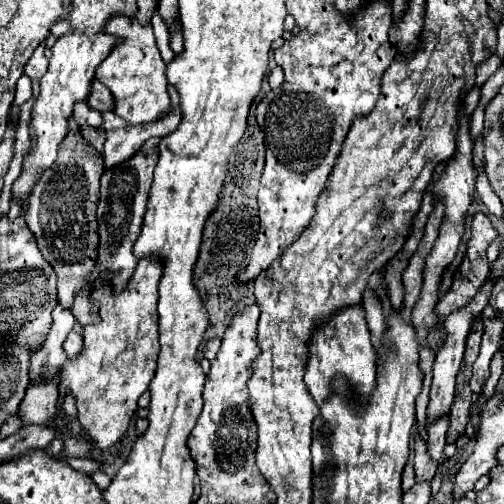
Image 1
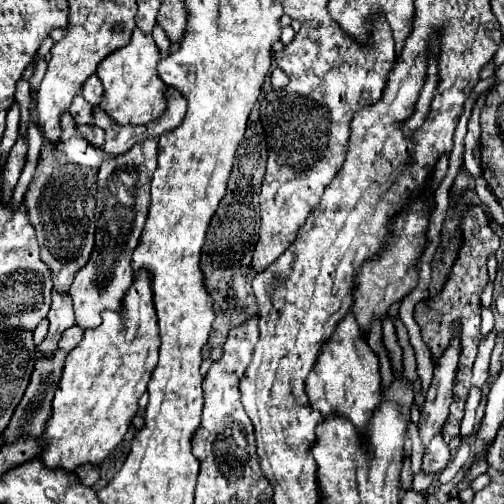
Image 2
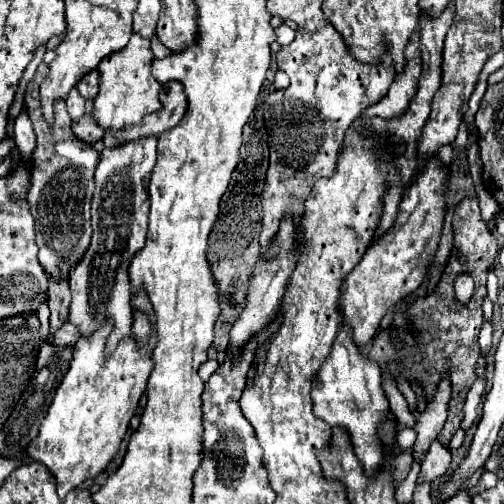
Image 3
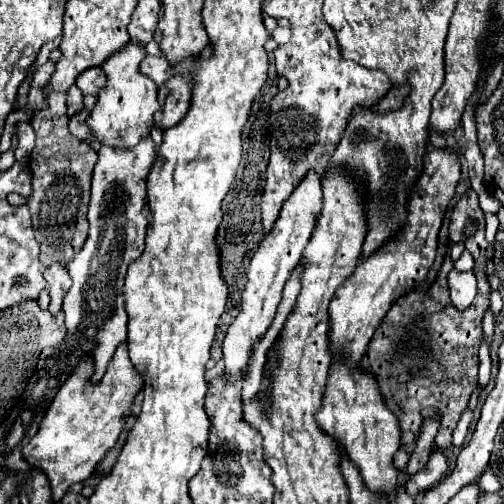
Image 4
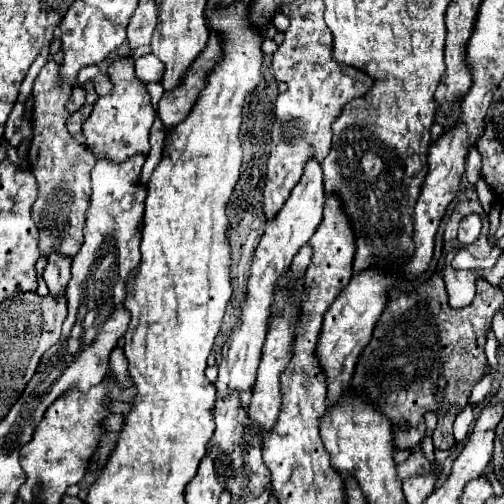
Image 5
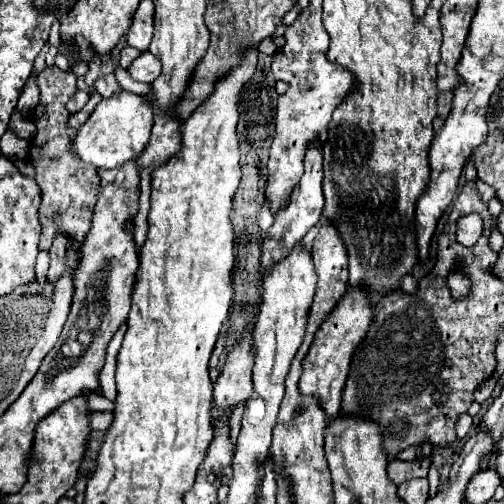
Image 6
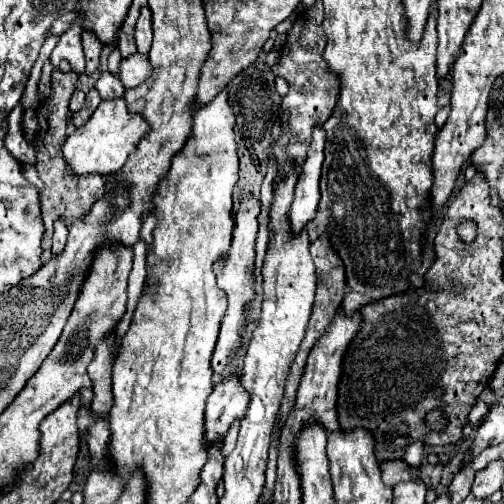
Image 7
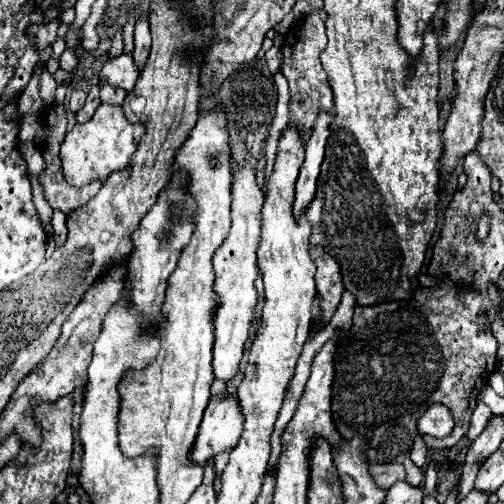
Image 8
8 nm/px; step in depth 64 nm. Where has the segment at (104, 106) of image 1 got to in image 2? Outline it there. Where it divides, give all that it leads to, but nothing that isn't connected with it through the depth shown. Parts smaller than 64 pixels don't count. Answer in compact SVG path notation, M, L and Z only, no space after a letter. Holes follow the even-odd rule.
M96 74L84 82L82 96L84 96L84 100L90 102L92 106L98 106L98 104L100 104L102 94L104 94L104 88L102 88L102 84L100 84L100 80L98 80Z

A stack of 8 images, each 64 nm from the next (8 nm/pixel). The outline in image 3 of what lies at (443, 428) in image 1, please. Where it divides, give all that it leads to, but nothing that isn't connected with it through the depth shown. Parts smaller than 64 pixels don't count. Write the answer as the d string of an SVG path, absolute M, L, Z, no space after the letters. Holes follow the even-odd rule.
M432 442L420 468L418 484L434 482L436 478L442 478L448 468L450 468L450 450L444 448L440 442Z

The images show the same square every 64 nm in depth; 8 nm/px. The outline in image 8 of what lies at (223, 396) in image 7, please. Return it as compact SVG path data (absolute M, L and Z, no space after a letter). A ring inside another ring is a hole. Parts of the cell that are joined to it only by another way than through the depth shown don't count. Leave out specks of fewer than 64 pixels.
M210 398L198 436L194 440L190 462L204 468L210 458L220 452L228 452L240 440L244 416L238 400L228 398Z

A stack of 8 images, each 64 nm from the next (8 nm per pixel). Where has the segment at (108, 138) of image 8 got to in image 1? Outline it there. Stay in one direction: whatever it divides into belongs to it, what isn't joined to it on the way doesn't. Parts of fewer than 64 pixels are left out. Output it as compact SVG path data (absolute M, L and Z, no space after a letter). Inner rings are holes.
M114 16L108 20L106 28L108 34L124 38L108 58L96 68L96 80L100 80L112 92L114 106L112 112L130 124L148 124L160 118L170 110L170 96L168 96L168 82L164 76L164 60L156 48L156 40L152 34L152 26L142 26L138 20L128 20L124 16Z

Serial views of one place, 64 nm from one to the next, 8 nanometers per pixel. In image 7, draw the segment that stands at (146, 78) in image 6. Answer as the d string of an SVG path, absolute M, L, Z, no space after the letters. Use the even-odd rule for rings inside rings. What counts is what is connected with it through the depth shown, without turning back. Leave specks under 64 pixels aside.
M132 54L120 62L120 70L118 70L116 78L120 80L120 84L124 88L134 88L148 78L150 70L152 70L152 66L148 62L148 56Z

